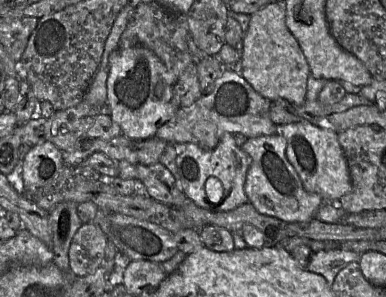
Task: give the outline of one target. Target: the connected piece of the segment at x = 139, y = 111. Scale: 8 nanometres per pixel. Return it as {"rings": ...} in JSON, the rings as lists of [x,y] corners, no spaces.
{"rings":[[[143,46],[119,48],[109,57],[107,112],[120,126],[122,134],[134,140],[155,137],[157,130],[180,109],[178,77],[150,49]]]}

